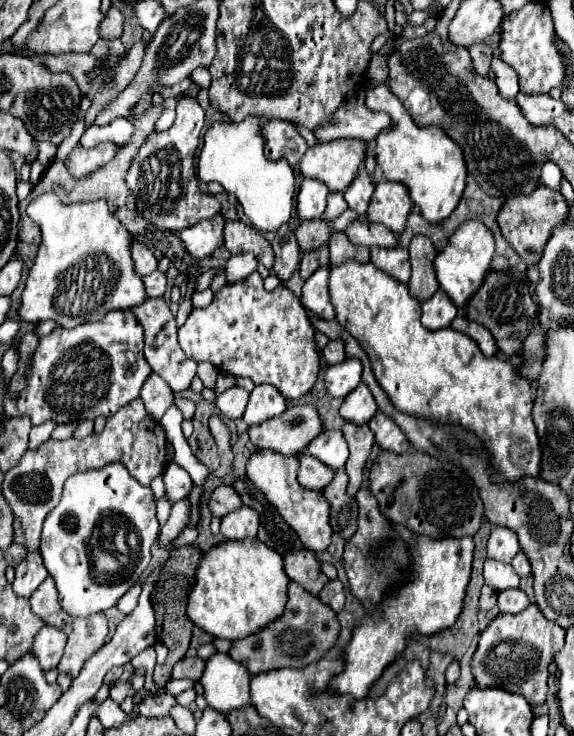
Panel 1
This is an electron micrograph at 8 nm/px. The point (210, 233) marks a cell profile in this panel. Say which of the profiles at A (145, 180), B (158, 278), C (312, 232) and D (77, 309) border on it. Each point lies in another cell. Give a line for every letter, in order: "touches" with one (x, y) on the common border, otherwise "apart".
A: touches (199, 221)
B: apart
C: apart
D: apart

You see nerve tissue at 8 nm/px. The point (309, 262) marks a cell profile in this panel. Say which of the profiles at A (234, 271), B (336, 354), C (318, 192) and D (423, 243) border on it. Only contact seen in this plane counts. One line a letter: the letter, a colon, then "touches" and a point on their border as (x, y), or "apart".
A: apart
B: apart
C: apart
D: apart

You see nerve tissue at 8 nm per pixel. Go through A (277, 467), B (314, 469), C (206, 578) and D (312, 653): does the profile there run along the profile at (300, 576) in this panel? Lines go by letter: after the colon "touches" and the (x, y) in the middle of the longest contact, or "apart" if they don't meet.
A: touches (311, 550)
B: apart
C: touches (284, 570)
D: touches (303, 587)

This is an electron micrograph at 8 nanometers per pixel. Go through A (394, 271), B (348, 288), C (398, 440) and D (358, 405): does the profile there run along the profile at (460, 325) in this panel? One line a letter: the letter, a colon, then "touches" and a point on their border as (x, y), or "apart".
A: apart
B: touches (472, 341)
C: apart
D: apart

